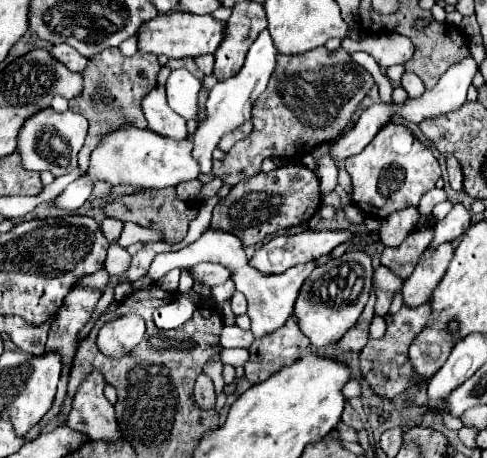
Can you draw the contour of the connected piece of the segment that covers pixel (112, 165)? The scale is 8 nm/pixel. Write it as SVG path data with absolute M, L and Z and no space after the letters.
M133 127L115 131L113 135L105 135L103 141L93 151L89 171L81 179L67 185L63 193L53 199L53 203L57 209L63 209L67 213L77 211L91 195L91 187L97 179L105 179L113 185L127 185L135 189L163 189L163 187L177 187L179 183L185 181L193 181L201 175L201 171L199 171L199 161L193 157L191 151L193 143L189 139L175 141L155 135L149 129L133 129Z

